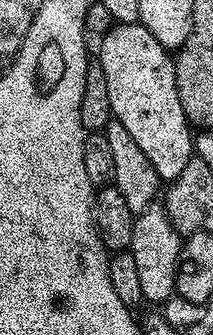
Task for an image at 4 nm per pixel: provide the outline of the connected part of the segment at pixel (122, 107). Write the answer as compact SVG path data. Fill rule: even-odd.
M133 22L132 24L115 24L107 34L101 35L98 46L97 65L102 67L104 76L108 80L108 100L113 121L124 124L124 129L132 140L136 140L138 147L144 151L144 156L156 168L159 179L163 183L174 182L180 172L184 172L184 164L188 164L190 158L195 157L195 135L190 134L192 123L186 118L184 108L180 104L180 92L176 88L176 68L171 51L148 32L148 28Z

